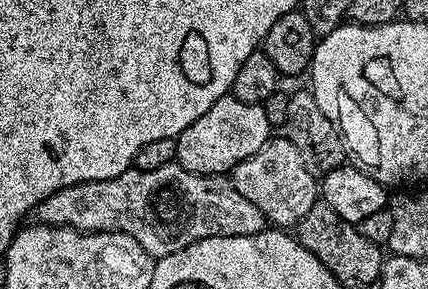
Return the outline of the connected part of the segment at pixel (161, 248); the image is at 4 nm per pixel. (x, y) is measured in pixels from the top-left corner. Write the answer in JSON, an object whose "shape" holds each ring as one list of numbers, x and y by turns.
{"shape":[[178,162,148,171,128,169,116,179,78,183,66,187,56,191,45,202,39,204,33,215,34,218,39,218,36,220,43,225,59,225,66,221,80,231,123,231,126,235,132,235,137,245,141,245,141,249,145,249,145,253,149,253,156,260,177,253,188,247,190,243,202,239,256,235,268,226,268,221,261,213,261,209,245,201,245,197,241,197,241,193,237,193,235,186,226,178,195,175,191,171,184,171]]}

